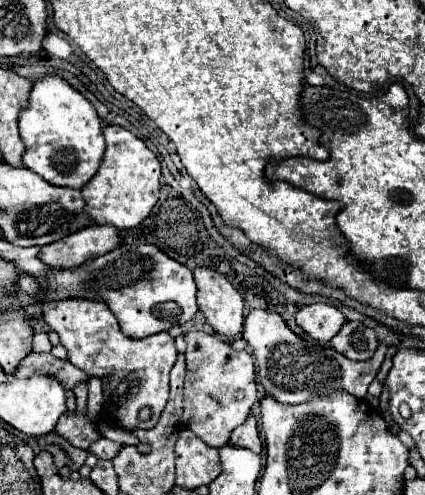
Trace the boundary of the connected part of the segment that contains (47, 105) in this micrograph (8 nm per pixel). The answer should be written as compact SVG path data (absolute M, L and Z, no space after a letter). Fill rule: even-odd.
M59 76L41 78L33 84L29 104L21 110L19 132L27 146L23 154L25 166L53 186L81 190L97 174L105 154L101 118L91 102Z

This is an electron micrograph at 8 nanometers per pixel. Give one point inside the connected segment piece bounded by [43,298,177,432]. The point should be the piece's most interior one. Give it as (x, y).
(91, 334)

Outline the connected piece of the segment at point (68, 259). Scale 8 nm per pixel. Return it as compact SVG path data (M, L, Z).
M91 224L59 242L51 242L41 248L39 258L43 264L53 268L75 268L81 266L85 260L107 254L121 244L117 230L113 226Z

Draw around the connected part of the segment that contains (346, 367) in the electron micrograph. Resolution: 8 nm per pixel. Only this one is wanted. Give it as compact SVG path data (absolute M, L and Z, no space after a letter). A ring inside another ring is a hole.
M251 310L247 314L243 340L249 344L249 348L255 354L259 382L263 384L265 392L283 404L301 404L307 402L313 394L323 396L337 388L343 388L349 394L363 400L367 396L369 384L373 382L375 374L379 372L387 356L387 346L381 344L371 360L365 362L349 360L333 348L321 348L305 342L287 328L285 320L277 312L269 312L269 310Z

